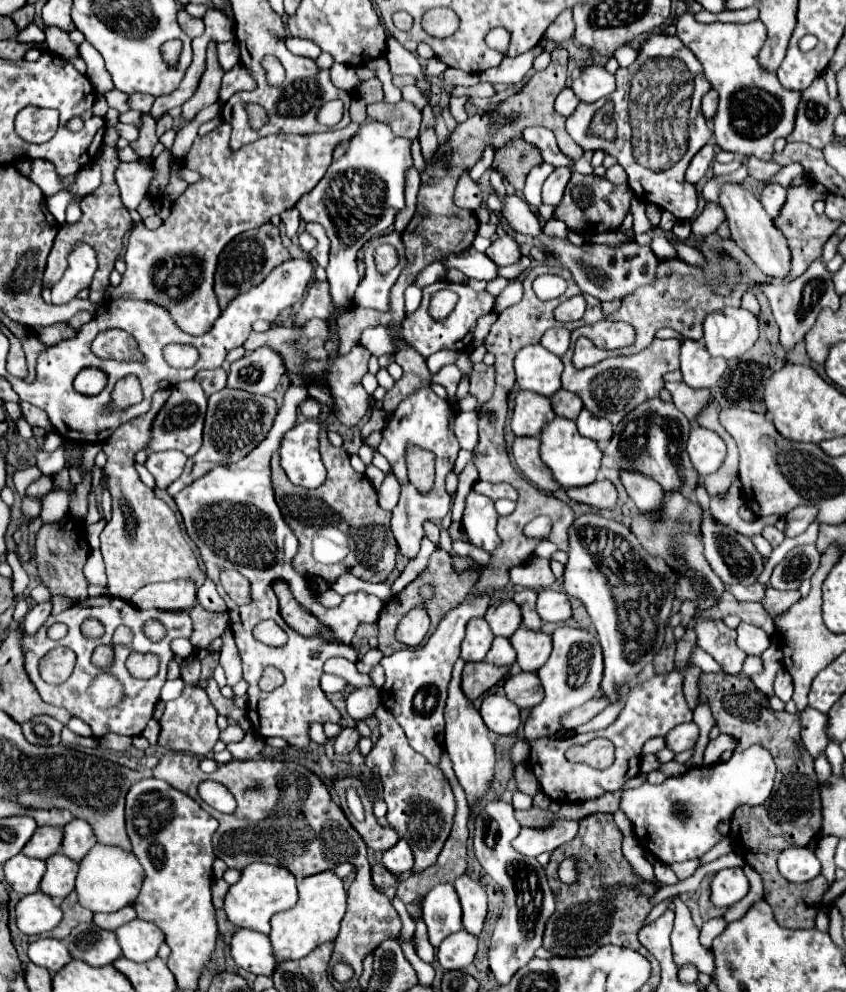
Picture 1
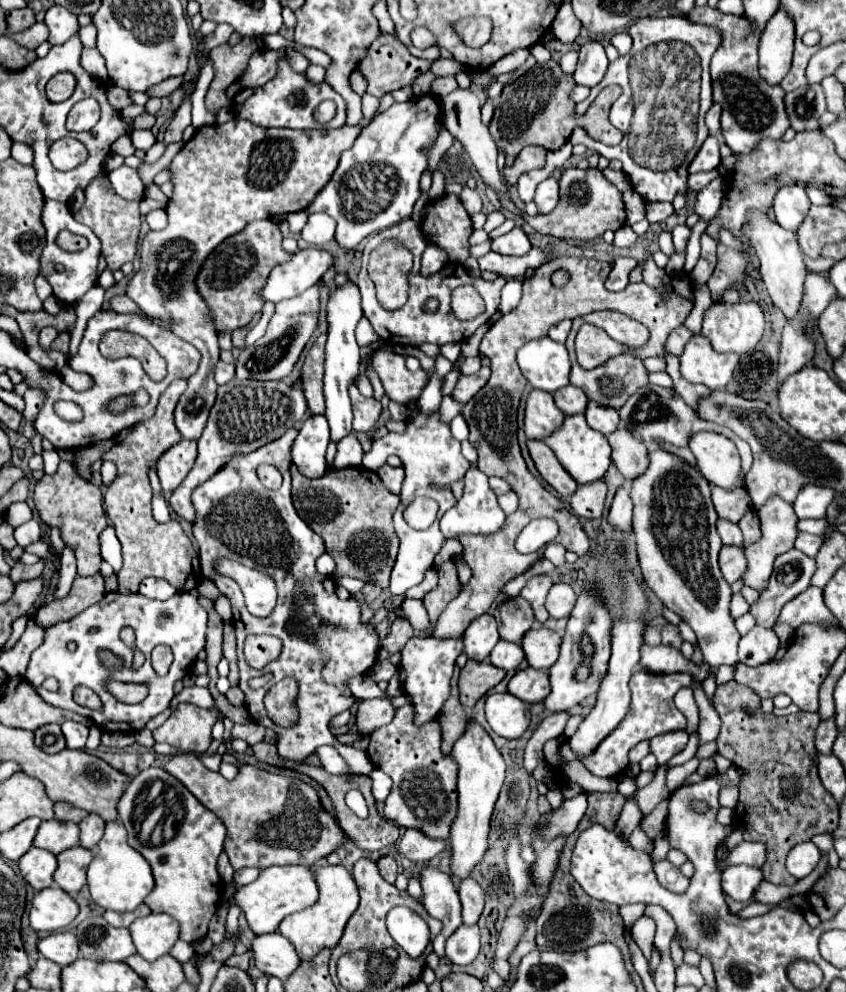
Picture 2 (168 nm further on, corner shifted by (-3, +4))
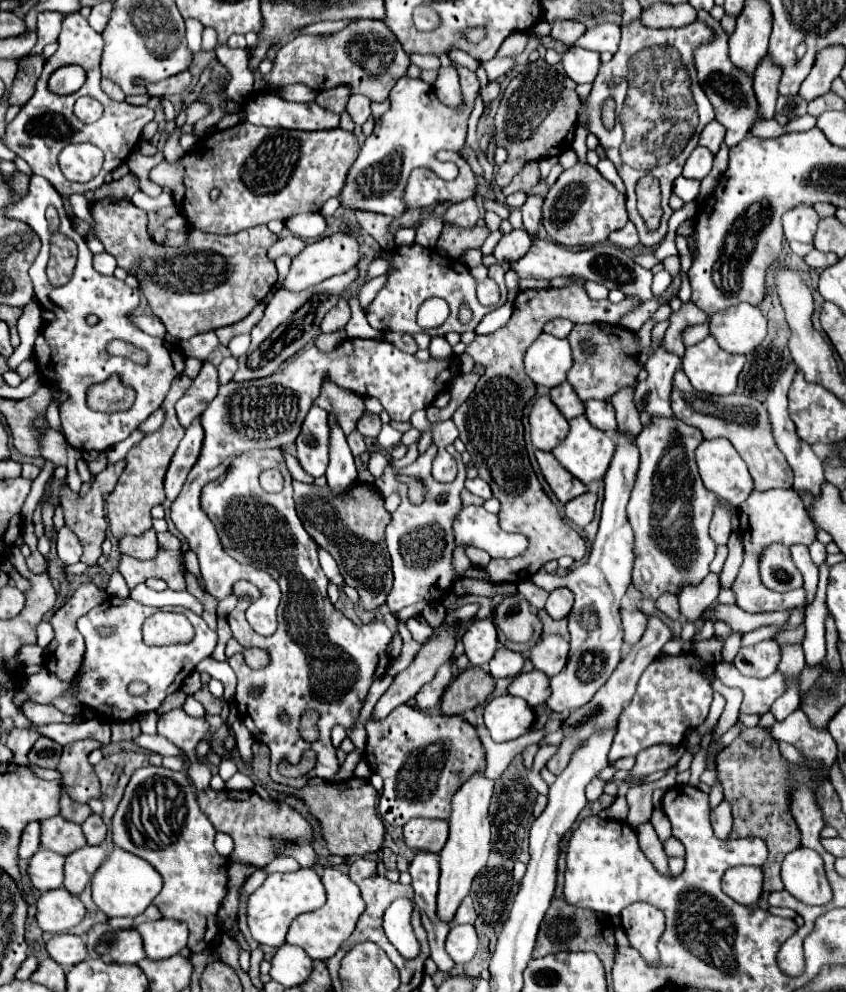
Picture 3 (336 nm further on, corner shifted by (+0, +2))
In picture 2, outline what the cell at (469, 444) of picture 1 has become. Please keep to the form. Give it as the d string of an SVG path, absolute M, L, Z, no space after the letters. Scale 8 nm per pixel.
M457 415L457 417L451 421L451 433L453 433L453 437L455 437L457 441L467 439L467 435L469 435L469 427L467 427L467 423L463 421L461 415Z

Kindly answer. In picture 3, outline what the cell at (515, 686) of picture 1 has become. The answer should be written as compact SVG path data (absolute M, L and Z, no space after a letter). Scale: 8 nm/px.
M536 669L530 673L520 673L510 683L508 693L522 697L530 707L538 707L550 697L550 677Z

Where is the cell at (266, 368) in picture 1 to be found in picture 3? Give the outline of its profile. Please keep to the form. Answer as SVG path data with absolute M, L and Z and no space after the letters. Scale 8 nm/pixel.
M356 269L330 277L318 285L312 285L306 291L300 293L288 293L288 291L276 291L270 303L266 305L266 313L262 321L252 329L252 345L250 351L242 357L238 357L238 371L234 373L234 381L252 381L260 377L272 375L288 357L292 357L296 351L300 351L306 343L318 337L320 333L320 321L322 317L336 305L340 297L346 295L350 285L356 281Z

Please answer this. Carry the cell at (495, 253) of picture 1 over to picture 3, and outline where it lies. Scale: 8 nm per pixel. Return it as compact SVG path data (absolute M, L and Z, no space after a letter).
M514 229L512 233L504 235L498 241L498 245L494 249L494 257L500 263L510 263L510 261L526 255L530 251L530 247L532 247L532 237L524 229L520 229L520 231Z

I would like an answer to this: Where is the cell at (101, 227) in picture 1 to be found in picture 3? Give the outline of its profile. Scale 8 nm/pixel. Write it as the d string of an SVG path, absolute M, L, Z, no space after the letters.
M116 197L98 199L92 203L90 215L94 223L74 219L76 231L84 237L90 233L96 235L100 243L106 247L106 253L116 257L118 267L124 267L128 273L136 275L136 279L142 283L144 297L148 299L152 313L164 323L166 331L176 341L186 341L198 333L214 331L218 327L226 327L242 321L268 295L268 291L278 281L278 269L274 261L268 257L268 249L278 241L278 235L274 235L266 225L258 225L254 229L246 229L234 235L210 235L202 231L192 231L190 243L186 247L170 249L170 247L156 245L148 237L146 213L126 199L116 199Z

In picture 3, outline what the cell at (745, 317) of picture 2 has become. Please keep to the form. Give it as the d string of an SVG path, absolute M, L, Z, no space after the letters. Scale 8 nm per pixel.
M738 303L710 317L710 335L728 353L746 355L766 337L766 317L750 303Z

